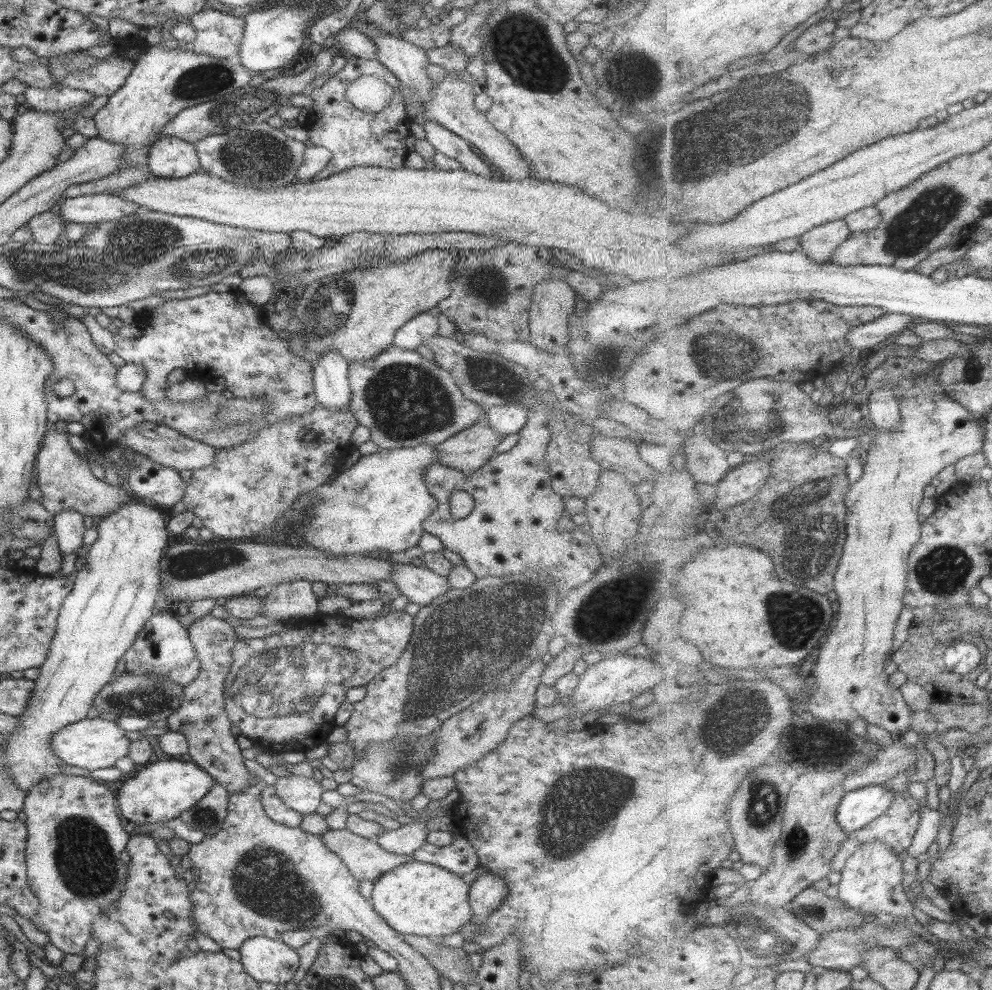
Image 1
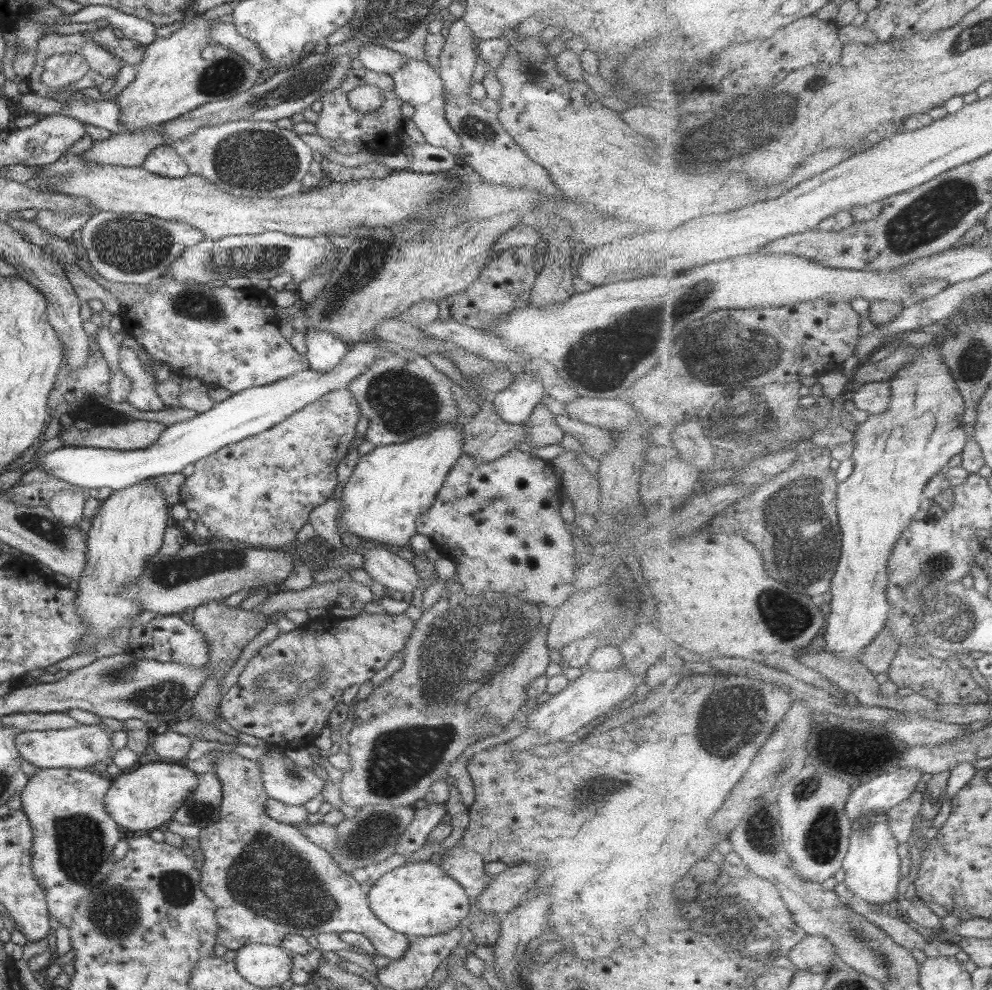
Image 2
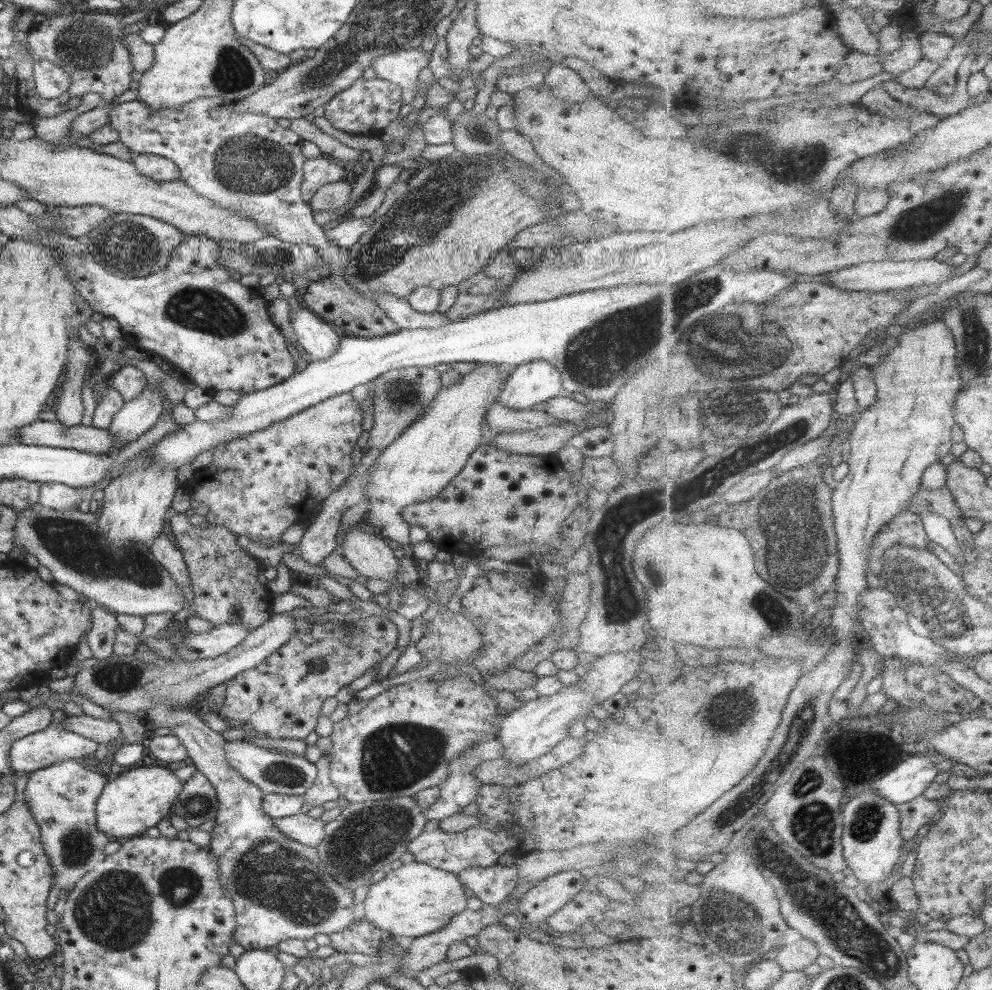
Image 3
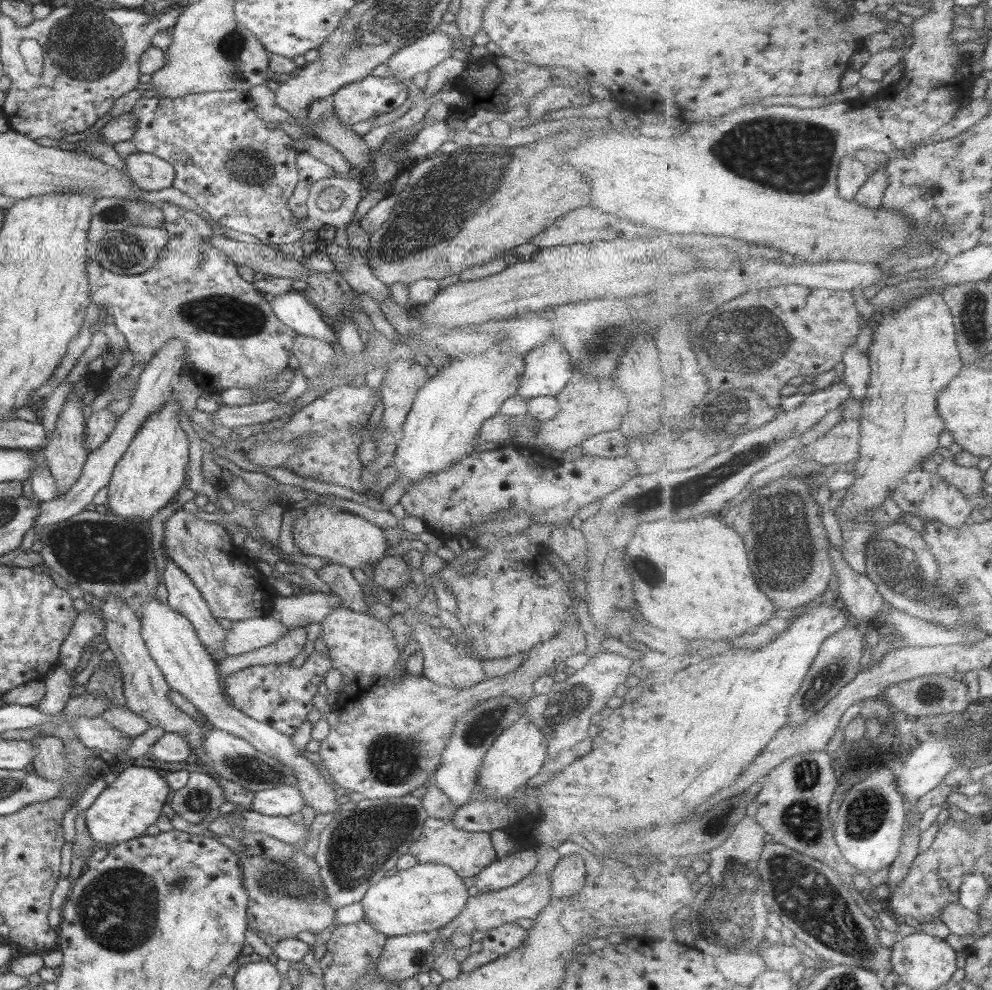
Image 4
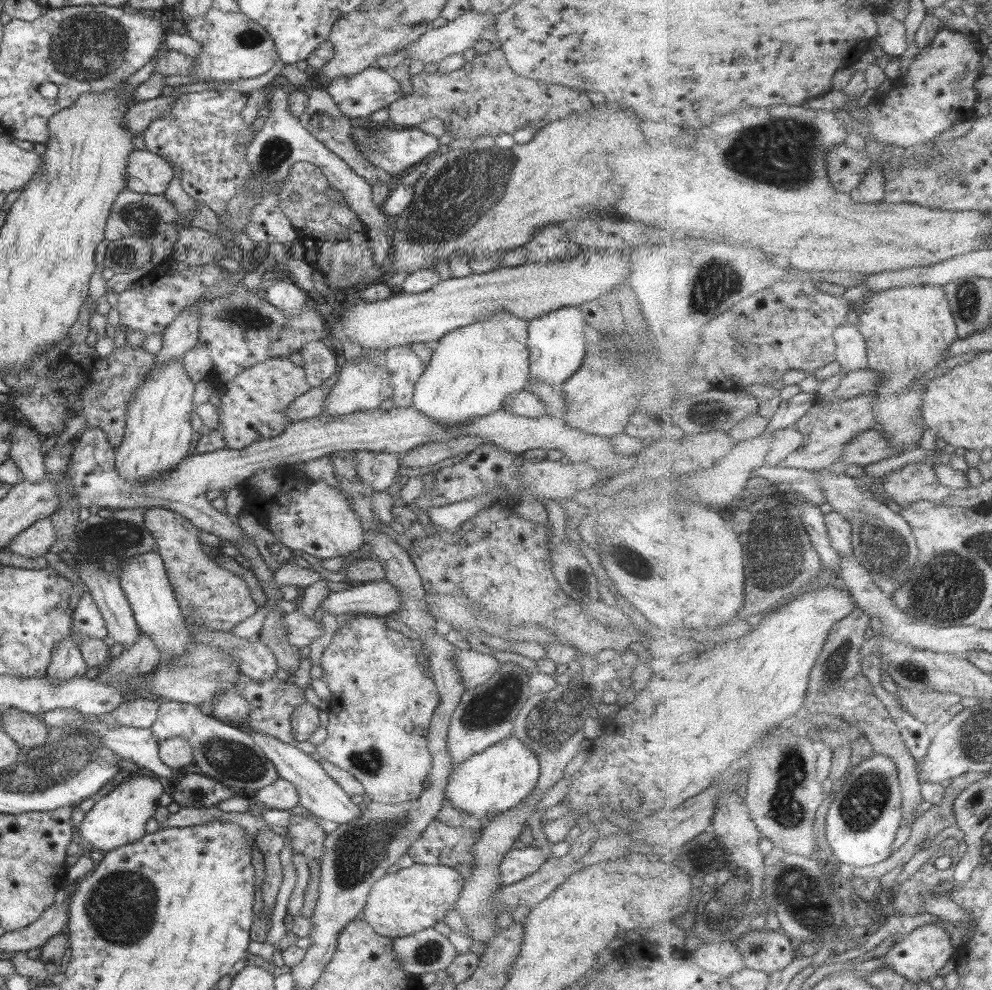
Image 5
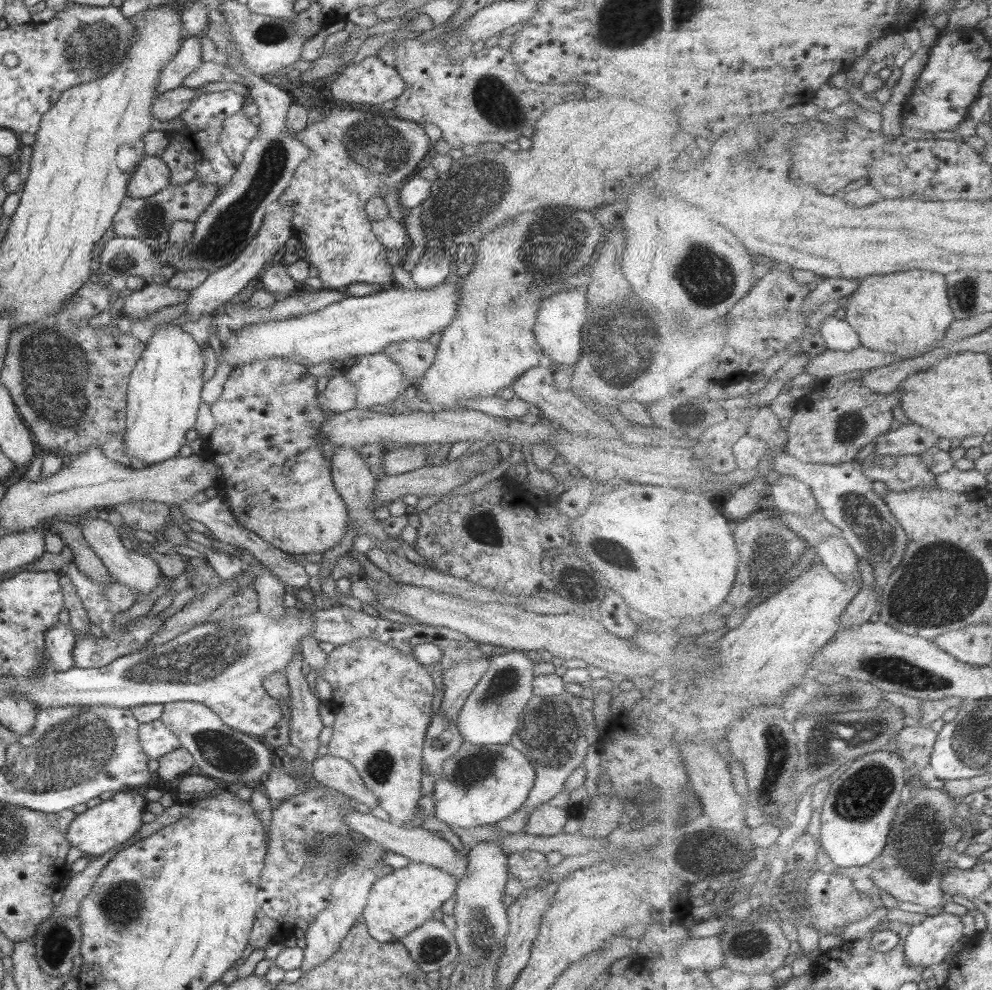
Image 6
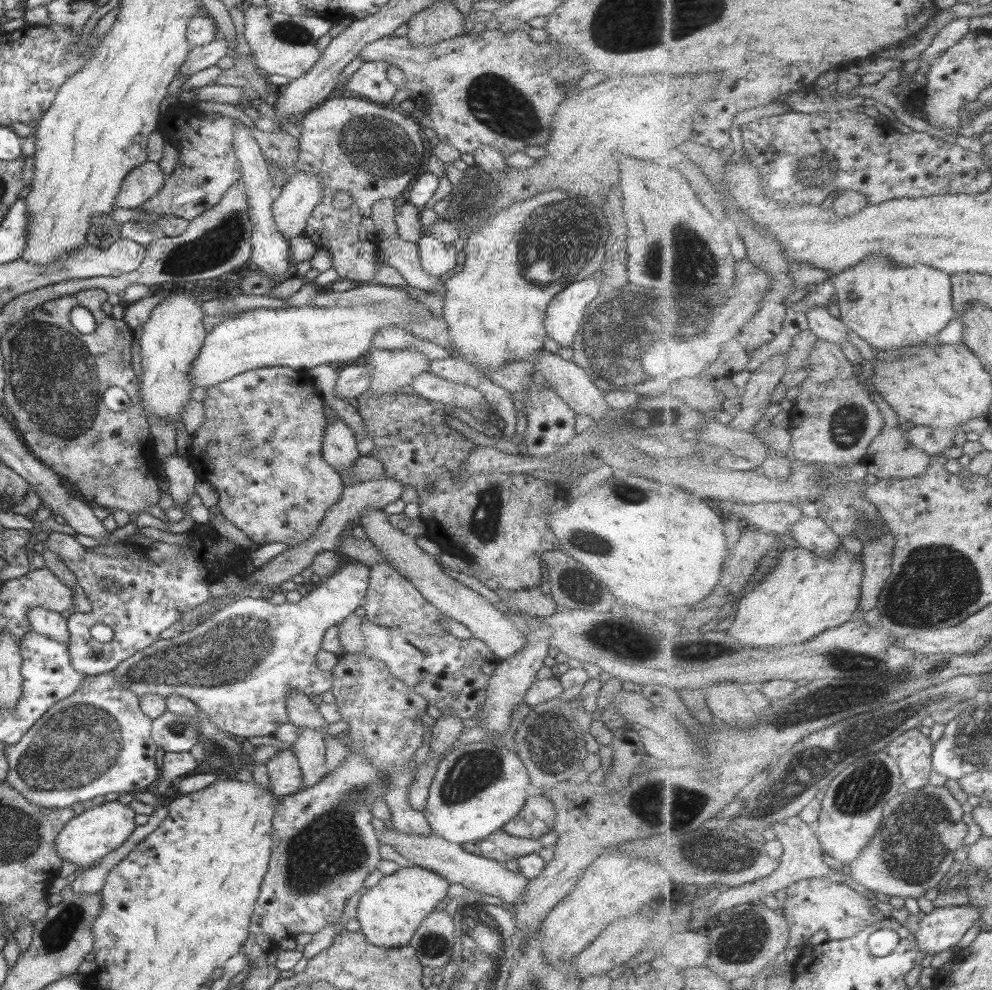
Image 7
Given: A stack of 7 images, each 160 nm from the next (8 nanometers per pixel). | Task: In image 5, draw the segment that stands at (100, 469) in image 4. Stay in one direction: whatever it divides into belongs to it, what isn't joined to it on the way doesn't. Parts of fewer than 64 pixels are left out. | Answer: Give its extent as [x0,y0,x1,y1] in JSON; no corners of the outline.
[3,307,200,559]

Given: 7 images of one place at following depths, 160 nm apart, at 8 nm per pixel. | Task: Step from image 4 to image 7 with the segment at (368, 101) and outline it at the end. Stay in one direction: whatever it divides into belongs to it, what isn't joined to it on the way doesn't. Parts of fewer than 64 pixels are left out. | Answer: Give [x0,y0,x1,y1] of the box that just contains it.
[341,62,398,103]

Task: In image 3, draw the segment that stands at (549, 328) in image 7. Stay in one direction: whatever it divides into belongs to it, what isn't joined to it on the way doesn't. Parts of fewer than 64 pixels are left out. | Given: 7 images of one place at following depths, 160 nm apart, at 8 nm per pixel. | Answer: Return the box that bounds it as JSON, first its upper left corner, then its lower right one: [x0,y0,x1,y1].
[497,358,561,410]

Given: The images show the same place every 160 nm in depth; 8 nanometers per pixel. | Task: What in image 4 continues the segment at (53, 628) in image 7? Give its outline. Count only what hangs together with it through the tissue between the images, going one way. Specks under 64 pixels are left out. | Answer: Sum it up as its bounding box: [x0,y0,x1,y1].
[35,665,74,715]

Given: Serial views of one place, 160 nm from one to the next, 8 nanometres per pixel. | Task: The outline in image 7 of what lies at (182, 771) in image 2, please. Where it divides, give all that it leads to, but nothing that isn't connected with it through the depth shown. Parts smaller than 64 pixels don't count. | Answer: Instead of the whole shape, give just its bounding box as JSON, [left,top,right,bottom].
[54,801,136,870]

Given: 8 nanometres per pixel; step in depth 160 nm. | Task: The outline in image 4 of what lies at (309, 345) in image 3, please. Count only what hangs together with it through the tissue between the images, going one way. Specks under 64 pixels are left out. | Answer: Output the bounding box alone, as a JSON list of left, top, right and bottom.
[270,289,337,347]

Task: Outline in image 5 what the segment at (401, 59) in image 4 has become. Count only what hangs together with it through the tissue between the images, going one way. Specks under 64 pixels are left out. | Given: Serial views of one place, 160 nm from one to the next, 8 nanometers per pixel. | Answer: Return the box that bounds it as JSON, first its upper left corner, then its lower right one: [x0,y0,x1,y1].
[403,9,496,65]

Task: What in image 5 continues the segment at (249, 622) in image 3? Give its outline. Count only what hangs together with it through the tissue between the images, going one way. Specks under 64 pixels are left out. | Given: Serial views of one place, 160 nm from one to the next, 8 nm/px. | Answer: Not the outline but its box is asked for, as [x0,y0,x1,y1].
[143,507,257,635]

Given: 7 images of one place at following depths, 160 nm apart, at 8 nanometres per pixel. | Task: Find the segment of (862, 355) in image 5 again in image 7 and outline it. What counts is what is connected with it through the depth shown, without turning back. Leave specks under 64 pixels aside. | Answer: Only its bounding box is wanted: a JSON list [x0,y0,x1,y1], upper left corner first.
[807,307,849,346]

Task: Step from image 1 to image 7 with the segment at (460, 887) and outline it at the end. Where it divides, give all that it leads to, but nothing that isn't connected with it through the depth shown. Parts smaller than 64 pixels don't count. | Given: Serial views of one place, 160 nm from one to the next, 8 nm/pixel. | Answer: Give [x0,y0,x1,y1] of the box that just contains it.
[354,865,449,946]

